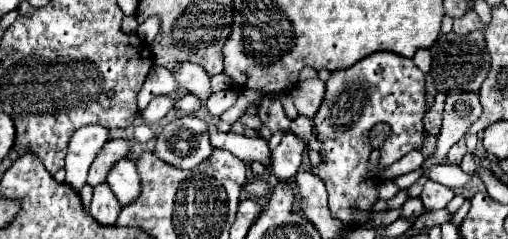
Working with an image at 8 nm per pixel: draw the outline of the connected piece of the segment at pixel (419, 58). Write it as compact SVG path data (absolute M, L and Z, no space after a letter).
M420 49L420 51L414 55L412 61L416 63L416 67L418 67L420 71L430 73L430 69L432 69L432 55L430 55L428 49Z

